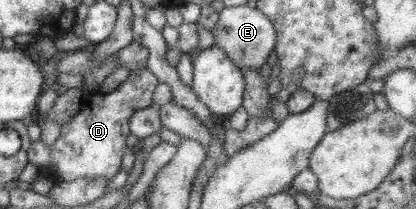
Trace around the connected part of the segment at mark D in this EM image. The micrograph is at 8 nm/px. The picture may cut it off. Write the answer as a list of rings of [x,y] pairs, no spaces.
[[[148,68],[130,70],[127,79],[111,93],[106,95],[85,95],[86,105],[80,107],[80,111],[66,123],[59,127],[59,135],[56,141],[46,147],[42,141],[36,140],[27,148],[27,162],[46,171],[46,168],[54,168],[54,175],[58,181],[69,182],[78,177],[102,177],[111,178],[120,169],[120,159],[125,151],[126,136],[130,116],[137,110],[152,105],[152,95],[157,87],[157,78]]]

